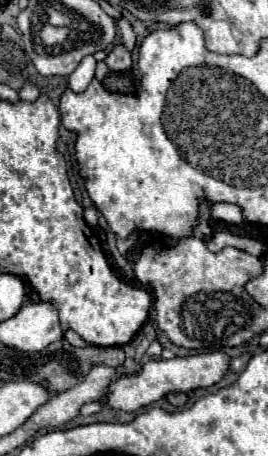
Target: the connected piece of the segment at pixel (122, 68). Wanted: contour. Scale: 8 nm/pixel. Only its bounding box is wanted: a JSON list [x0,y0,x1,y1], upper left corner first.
[106,44,132,74]

